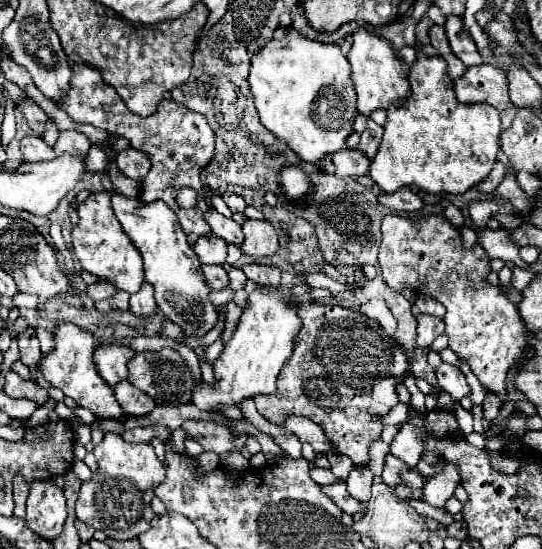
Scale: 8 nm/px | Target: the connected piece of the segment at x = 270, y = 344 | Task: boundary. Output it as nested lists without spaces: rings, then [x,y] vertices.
[[[258,285],[248,293],[248,305],[242,309],[240,323],[222,355],[213,363],[216,385],[203,383],[194,387],[191,402],[204,411],[216,411],[218,405],[238,405],[244,397],[276,391],[276,377],[284,361],[292,355],[300,327],[302,321],[296,315],[296,303],[286,297],[286,289]]]

